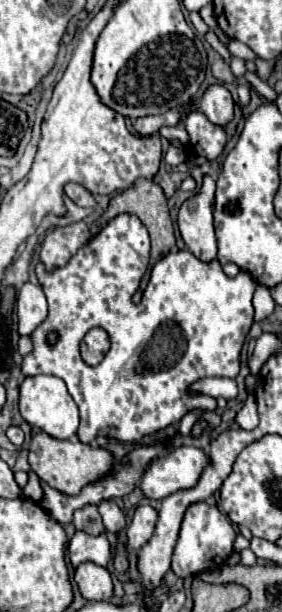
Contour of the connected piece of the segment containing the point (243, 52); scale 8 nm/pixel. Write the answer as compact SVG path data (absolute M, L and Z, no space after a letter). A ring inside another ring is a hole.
M230 40L230 44L228 44L228 50L236 56L236 58L242 58L242 60L254 60L256 58L256 54L248 48L248 46L244 46L244 44L240 44L238 40Z

